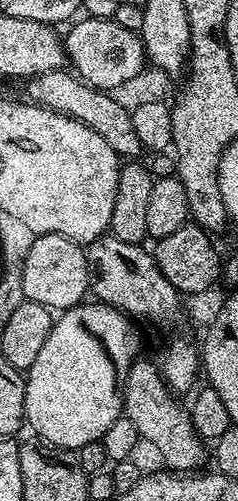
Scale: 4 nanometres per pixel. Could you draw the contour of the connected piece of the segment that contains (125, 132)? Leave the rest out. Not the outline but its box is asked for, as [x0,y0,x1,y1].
[25,70,146,159]

